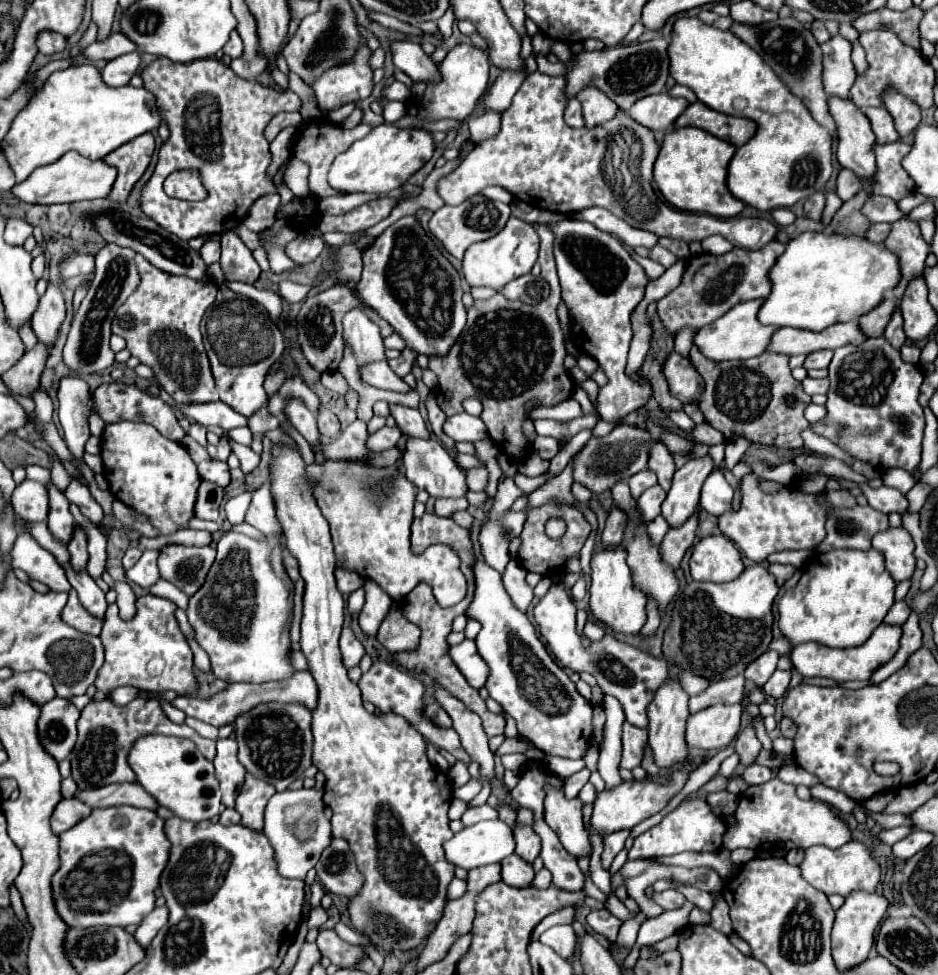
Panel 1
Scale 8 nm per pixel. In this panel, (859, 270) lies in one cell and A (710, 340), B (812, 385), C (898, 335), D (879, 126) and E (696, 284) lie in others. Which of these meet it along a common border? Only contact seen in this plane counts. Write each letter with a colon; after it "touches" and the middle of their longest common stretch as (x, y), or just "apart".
A: touches (761, 321)
B: apart
C: apart
D: apart
E: touches (770, 270)

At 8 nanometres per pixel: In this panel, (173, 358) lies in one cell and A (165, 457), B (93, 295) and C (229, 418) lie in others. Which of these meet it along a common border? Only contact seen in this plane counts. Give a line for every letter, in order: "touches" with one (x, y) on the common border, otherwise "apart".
A: apart
B: touches (130, 294)
C: touches (197, 402)

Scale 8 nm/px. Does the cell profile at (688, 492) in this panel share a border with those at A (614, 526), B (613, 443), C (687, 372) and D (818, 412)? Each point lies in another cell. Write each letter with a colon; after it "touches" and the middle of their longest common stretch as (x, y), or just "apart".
A: apart
B: apart
C: apart
D: apart

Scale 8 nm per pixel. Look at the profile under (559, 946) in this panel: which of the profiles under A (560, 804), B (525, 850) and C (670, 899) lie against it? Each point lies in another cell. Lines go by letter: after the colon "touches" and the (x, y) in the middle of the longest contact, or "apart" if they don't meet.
A: apart
B: apart
C: apart

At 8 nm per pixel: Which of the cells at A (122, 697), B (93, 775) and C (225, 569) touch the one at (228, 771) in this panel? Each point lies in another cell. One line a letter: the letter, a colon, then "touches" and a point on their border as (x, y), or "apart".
A: apart
B: touches (216, 750)
C: apart

